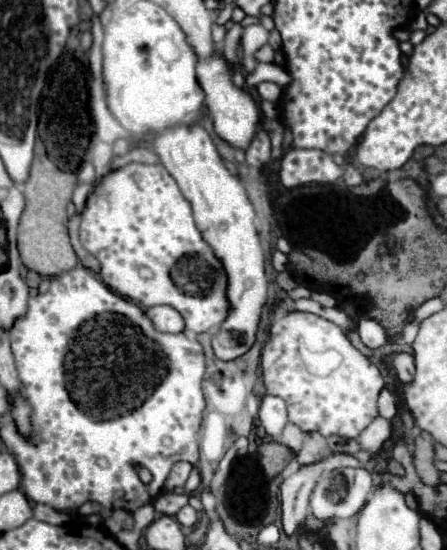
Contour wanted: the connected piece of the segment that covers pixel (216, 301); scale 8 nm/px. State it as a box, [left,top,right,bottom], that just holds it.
[80,163,230,333]

